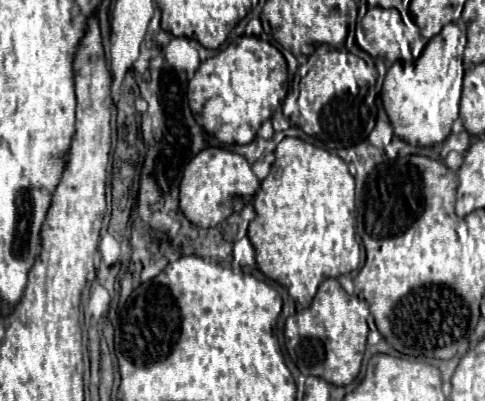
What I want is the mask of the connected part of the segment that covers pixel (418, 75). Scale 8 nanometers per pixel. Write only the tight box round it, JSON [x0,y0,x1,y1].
[382,24,465,146]

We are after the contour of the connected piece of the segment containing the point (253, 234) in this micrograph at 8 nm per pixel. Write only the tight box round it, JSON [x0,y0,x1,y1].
[248,138,361,308]

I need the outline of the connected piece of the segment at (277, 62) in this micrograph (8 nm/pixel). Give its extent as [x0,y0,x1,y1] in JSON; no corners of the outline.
[188,35,288,144]

